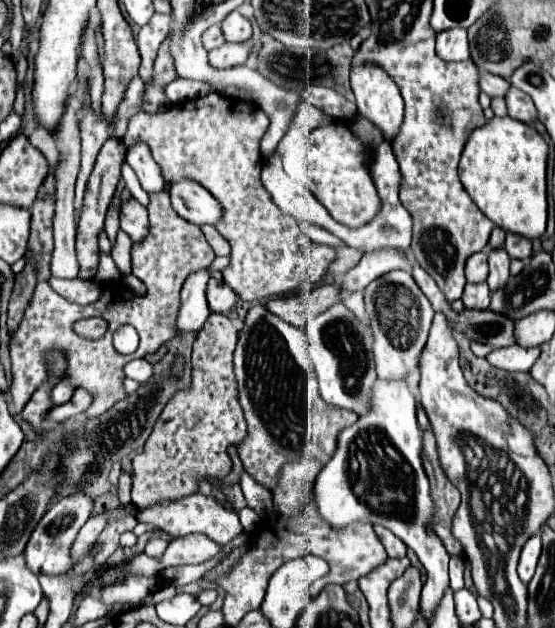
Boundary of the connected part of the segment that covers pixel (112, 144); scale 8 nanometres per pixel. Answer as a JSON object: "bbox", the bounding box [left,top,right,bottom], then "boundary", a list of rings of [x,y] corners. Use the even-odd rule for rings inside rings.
{"bbox":[76,139,126,281],"boundary":[[[108,139],[104,143],[104,147],[100,149],[100,155],[94,163],[92,173],[90,173],[88,187],[86,187],[86,193],[84,193],[84,205],[82,205],[80,219],[78,219],[78,235],[76,235],[76,257],[78,257],[78,263],[80,263],[78,277],[82,281],[92,281],[96,277],[98,255],[100,255],[98,235],[104,231],[104,217],[106,217],[106,211],[108,211],[110,201],[114,197],[118,179],[120,179],[120,163],[122,163],[124,155],[126,155],[126,151],[122,147],[122,141],[120,139]]]}

